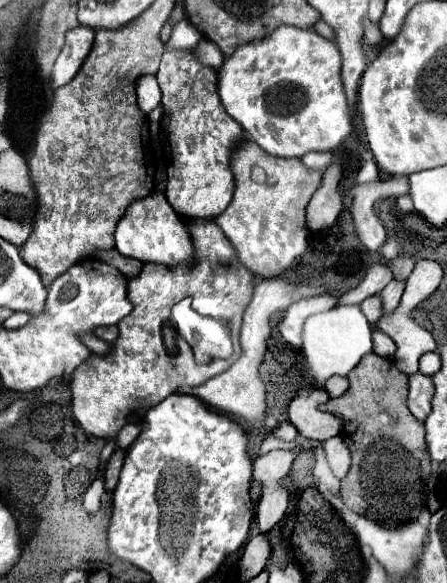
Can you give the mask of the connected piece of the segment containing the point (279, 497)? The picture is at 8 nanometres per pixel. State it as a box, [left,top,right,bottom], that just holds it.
[253,451,297,533]

